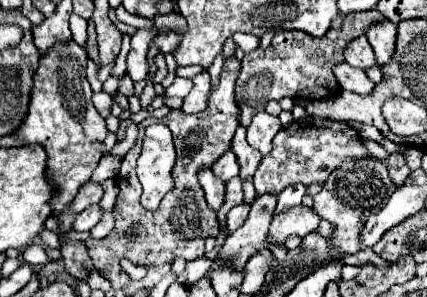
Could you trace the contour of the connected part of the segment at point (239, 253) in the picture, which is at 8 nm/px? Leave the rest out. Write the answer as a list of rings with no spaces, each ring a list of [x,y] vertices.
[[[265,194],[265,196],[257,196],[255,202],[251,204],[251,212],[245,220],[245,224],[231,232],[225,240],[225,244],[221,246],[217,258],[213,260],[213,266],[209,268],[209,272],[205,274],[207,280],[211,280],[211,272],[223,268],[225,264],[229,264],[235,272],[241,272],[245,262],[257,254],[259,250],[268,248],[278,261],[286,258],[288,250],[281,244],[271,244],[267,242],[267,232],[269,232],[269,222],[271,222],[271,214],[275,210],[277,204],[277,196],[275,194]]]

